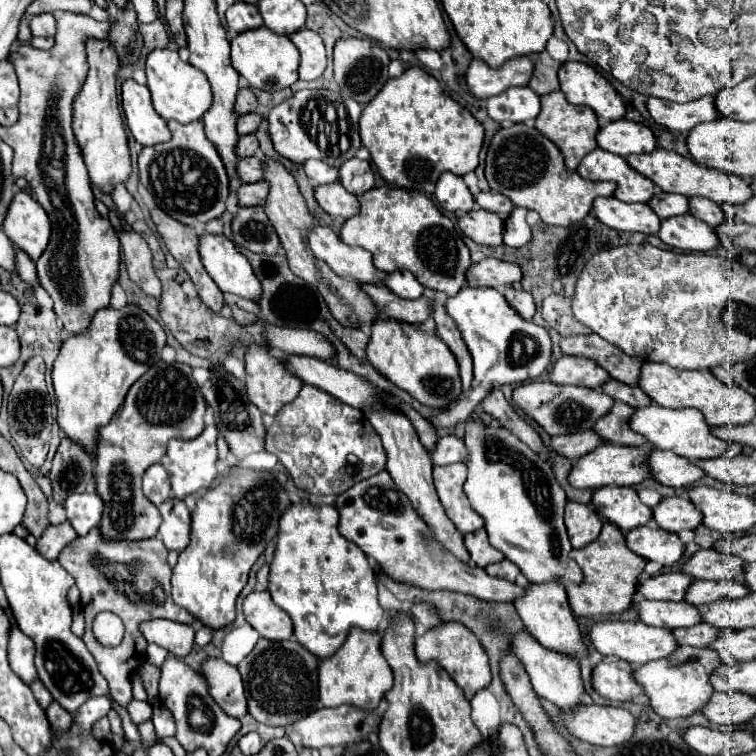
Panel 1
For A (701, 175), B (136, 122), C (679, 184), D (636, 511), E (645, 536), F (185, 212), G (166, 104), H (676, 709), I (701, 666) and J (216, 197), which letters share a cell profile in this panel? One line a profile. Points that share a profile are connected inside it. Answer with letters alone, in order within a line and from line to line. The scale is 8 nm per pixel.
A C
B
D
E
F J
G
H I

